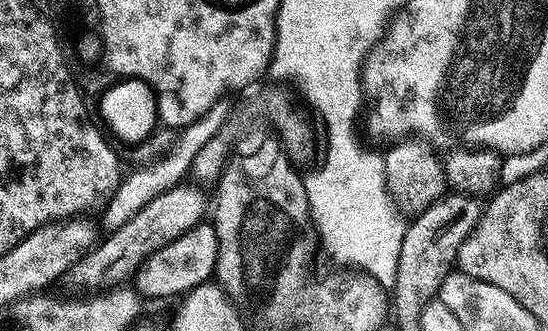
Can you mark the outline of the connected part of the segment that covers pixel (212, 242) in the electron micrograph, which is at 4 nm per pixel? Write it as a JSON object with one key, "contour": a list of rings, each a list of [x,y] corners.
{"contour":[[[207,220],[200,222],[192,230],[177,236],[177,240],[165,244],[165,248],[150,254],[142,262],[133,279],[135,293],[144,299],[175,297],[178,299],[187,295],[193,288],[210,283],[215,273],[218,247],[219,241],[214,225]]]}

